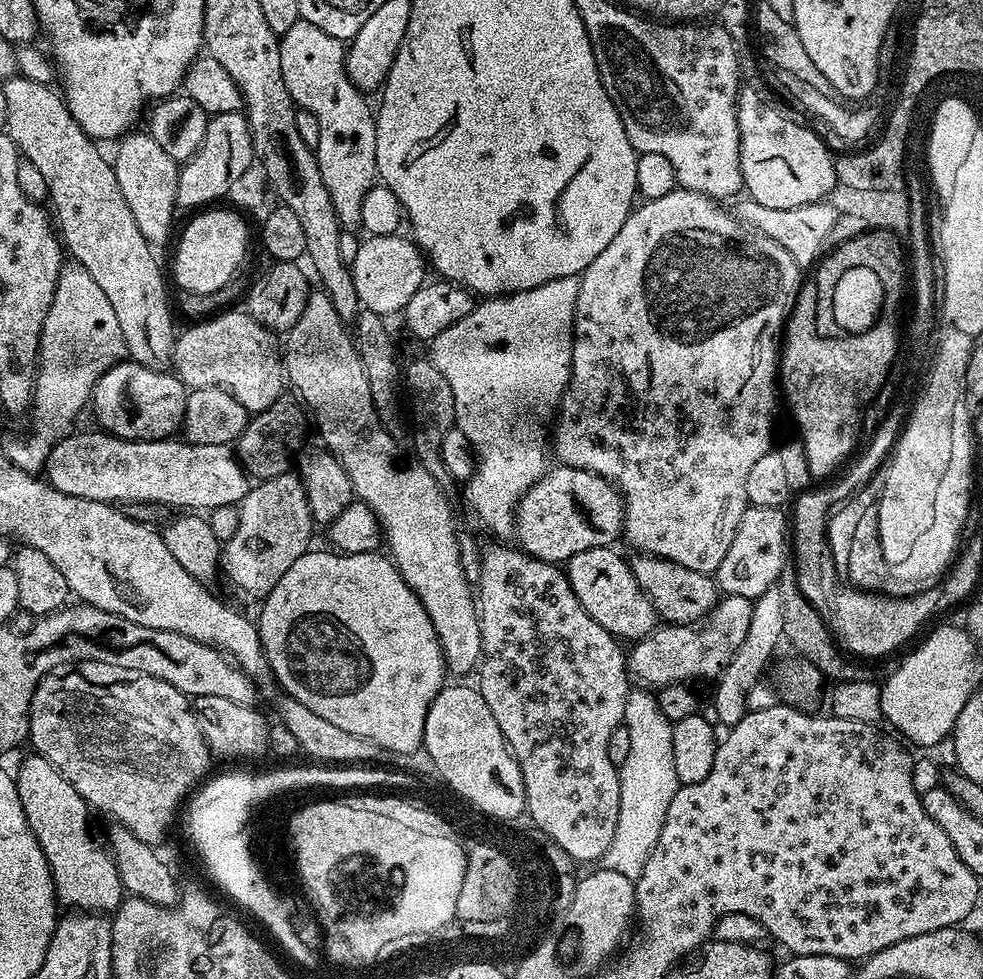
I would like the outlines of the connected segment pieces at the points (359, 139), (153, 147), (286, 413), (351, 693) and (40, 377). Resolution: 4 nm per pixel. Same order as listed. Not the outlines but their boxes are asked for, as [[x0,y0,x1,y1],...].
[[280,19,376,230],[114,131,181,250],[234,394,310,482],[258,550,446,752],[2,262,128,473]]

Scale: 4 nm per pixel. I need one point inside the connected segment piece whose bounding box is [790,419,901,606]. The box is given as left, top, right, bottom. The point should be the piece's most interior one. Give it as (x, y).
(816, 573)

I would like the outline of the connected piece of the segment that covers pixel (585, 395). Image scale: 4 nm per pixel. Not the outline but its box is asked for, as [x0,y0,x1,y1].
[550,186,802,574]

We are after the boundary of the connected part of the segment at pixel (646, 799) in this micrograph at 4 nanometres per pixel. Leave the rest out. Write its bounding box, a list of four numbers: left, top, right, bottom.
[602,691,680,882]

